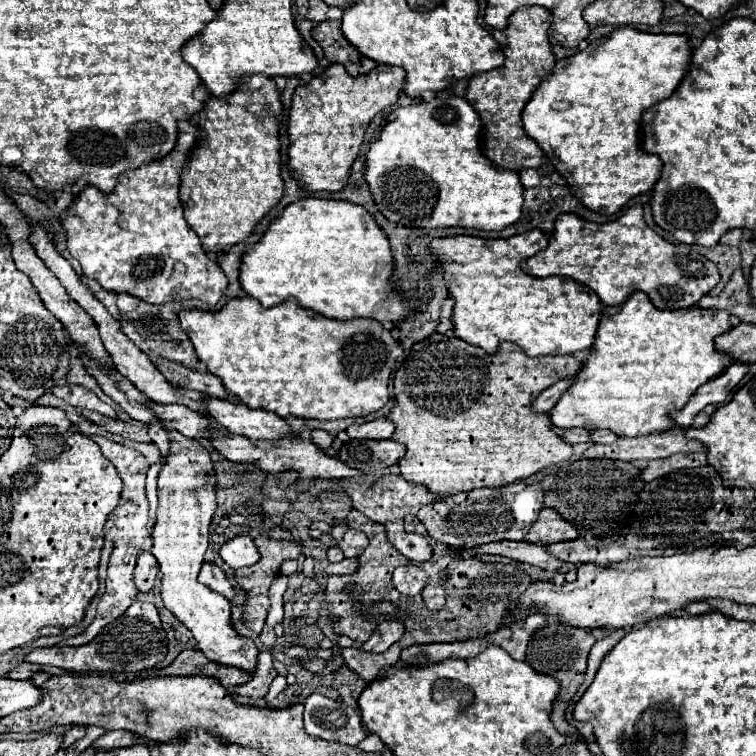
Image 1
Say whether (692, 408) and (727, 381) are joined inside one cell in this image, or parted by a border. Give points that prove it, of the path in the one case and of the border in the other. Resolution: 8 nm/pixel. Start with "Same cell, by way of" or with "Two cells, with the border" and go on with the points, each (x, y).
Same cell, by way of (705, 398)

